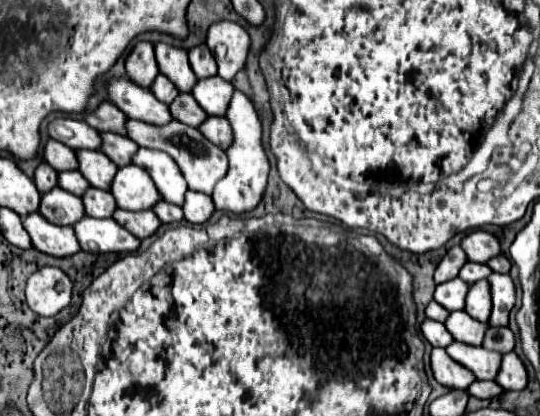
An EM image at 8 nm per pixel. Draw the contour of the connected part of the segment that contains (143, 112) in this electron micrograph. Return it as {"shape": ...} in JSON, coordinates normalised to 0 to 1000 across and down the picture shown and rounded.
{"shape":[[[235,183],[206,188],[198,197],[198,240],[246,288],[272,298],[309,298],[317,288],[313,260],[294,245],[276,212],[254,207]]]}

